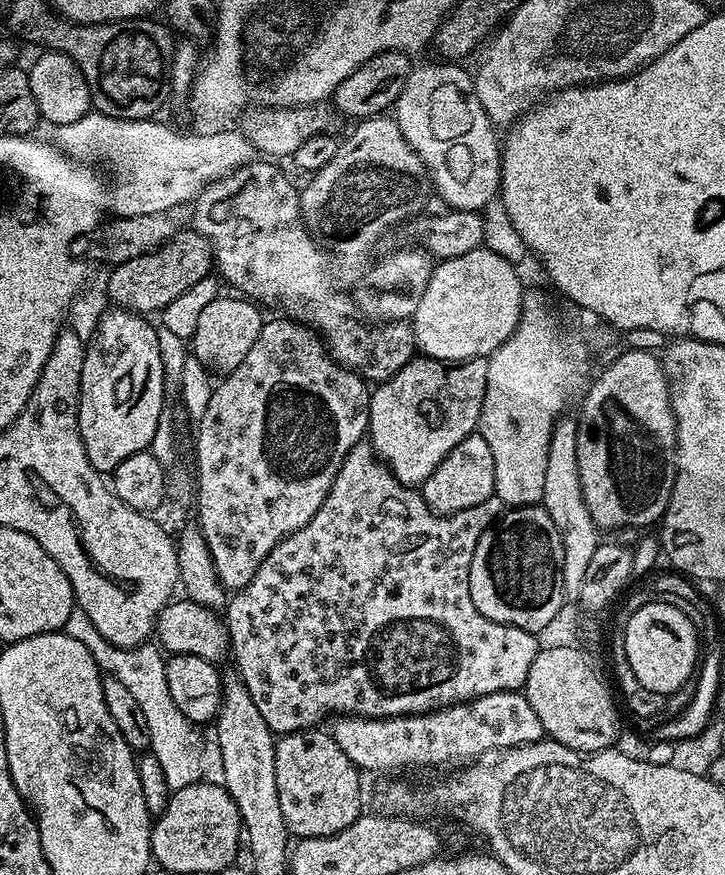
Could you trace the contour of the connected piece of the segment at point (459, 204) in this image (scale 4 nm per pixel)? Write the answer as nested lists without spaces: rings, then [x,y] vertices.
[[[436,62],[440,64],[416,64],[412,69],[412,73],[406,78],[406,86],[402,86],[402,94],[398,94],[394,105],[394,119],[402,130],[402,134],[406,138],[406,142],[410,142],[412,149],[419,154],[422,162],[428,167],[428,171],[432,178],[432,186],[435,195],[440,195],[442,199],[448,203],[447,207],[452,210],[462,212],[474,212],[483,210],[486,202],[497,199],[500,190],[500,154],[502,151],[502,140],[498,135],[497,129],[494,127],[492,119],[486,114],[486,110],[482,106],[482,102],[478,102],[478,94],[476,93],[476,82],[471,71],[460,68],[456,62]]]

